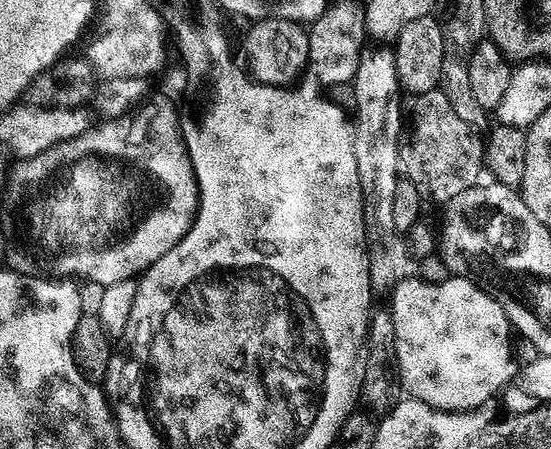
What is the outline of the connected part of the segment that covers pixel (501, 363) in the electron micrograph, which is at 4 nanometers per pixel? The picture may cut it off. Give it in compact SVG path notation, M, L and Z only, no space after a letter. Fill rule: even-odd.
M405 277L392 288L390 298L398 379L411 398L440 411L475 411L493 402L495 395L515 380L518 362L512 352L512 324L502 305L468 279L449 277L441 283L427 283L418 277Z

